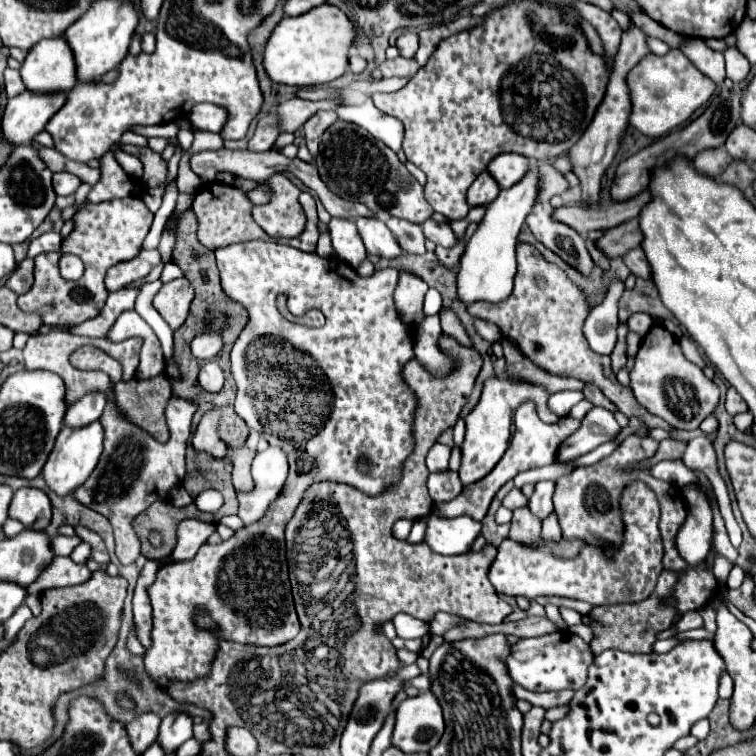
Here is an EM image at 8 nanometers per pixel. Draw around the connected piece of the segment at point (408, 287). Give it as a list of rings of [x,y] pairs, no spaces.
[[[401,274],[399,276],[399,286],[395,290],[395,304],[401,314],[401,318],[417,328],[423,322],[423,298],[427,292],[427,284],[423,280],[415,278],[415,274]]]

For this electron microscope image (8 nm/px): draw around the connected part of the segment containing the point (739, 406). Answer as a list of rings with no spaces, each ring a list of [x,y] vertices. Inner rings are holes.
[[[729,388],[727,400],[725,400],[725,408],[727,408],[727,412],[729,412],[731,416],[735,416],[735,414],[745,412],[745,410],[747,410],[747,404],[745,404],[745,400],[739,396],[739,392],[737,392],[735,388]]]

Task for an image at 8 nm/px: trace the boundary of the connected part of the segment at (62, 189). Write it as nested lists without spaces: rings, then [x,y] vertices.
[[[57,172],[53,174],[53,188],[59,196],[67,196],[67,194],[73,194],[77,188],[79,188],[81,180],[75,176],[75,174],[69,174],[69,172]]]

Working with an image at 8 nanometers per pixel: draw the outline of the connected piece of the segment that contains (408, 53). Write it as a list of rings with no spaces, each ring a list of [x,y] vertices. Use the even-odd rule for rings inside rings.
[[[403,32],[403,34],[397,38],[395,46],[399,48],[399,54],[401,54],[403,58],[413,58],[413,54],[415,54],[417,48],[419,48],[419,36],[417,36],[415,32]]]

